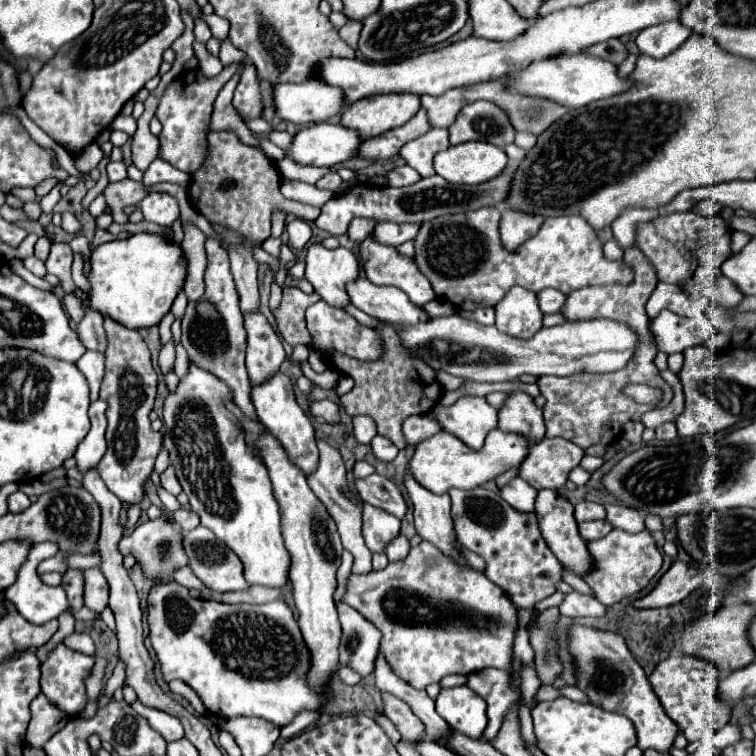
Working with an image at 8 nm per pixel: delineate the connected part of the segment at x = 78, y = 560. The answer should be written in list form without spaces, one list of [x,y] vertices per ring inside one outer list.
[[[95,552],[95,556],[75,556],[75,554],[71,554],[71,556],[65,558],[65,564],[67,564],[67,568],[83,570],[83,568],[99,566],[101,564],[101,556],[99,556],[99,552]]]

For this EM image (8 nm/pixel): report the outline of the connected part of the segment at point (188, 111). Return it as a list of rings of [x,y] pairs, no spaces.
[[[240,63],[231,64],[217,75],[217,78],[205,78],[201,70],[192,69],[181,73],[181,76],[173,79],[169,88],[165,90],[165,96],[159,102],[157,108],[157,118],[163,124],[163,132],[159,136],[161,140],[161,150],[159,156],[173,164],[175,168],[183,172],[195,172],[201,162],[205,160],[205,136],[207,136],[207,126],[213,110],[213,100],[217,92],[223,88],[228,80],[239,69]]]

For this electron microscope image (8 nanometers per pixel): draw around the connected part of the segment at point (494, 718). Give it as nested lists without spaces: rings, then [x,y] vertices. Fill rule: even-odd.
[[[487,668],[469,674],[467,686],[487,702],[489,722],[483,732],[483,740],[493,742],[505,722],[507,710],[511,710],[521,698],[521,692],[515,688],[511,672],[497,668]]]

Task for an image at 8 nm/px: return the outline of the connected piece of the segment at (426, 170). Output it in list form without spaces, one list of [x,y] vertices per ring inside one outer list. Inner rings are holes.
[[[433,128],[427,134],[407,142],[401,148],[401,156],[403,160],[415,168],[423,178],[425,176],[433,176],[433,156],[441,150],[449,148],[449,140],[447,140],[447,130],[445,128]]]

